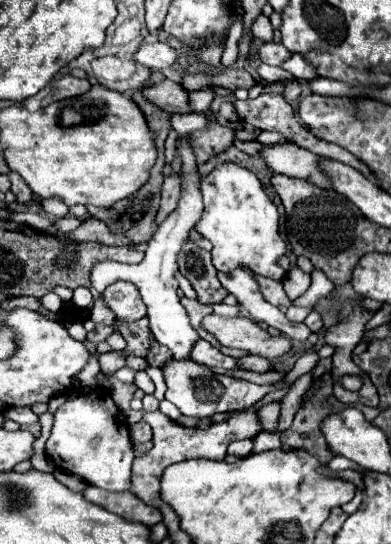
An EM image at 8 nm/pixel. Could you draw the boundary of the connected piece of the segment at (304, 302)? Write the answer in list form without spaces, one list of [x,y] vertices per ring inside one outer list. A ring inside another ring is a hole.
[[[314,270],[312,272],[312,284],[310,284],[310,288],[300,298],[296,298],[292,302],[292,306],[300,306],[300,308],[312,310],[318,300],[322,300],[324,296],[328,296],[332,292],[332,288],[334,288],[334,284],[320,270]]]

